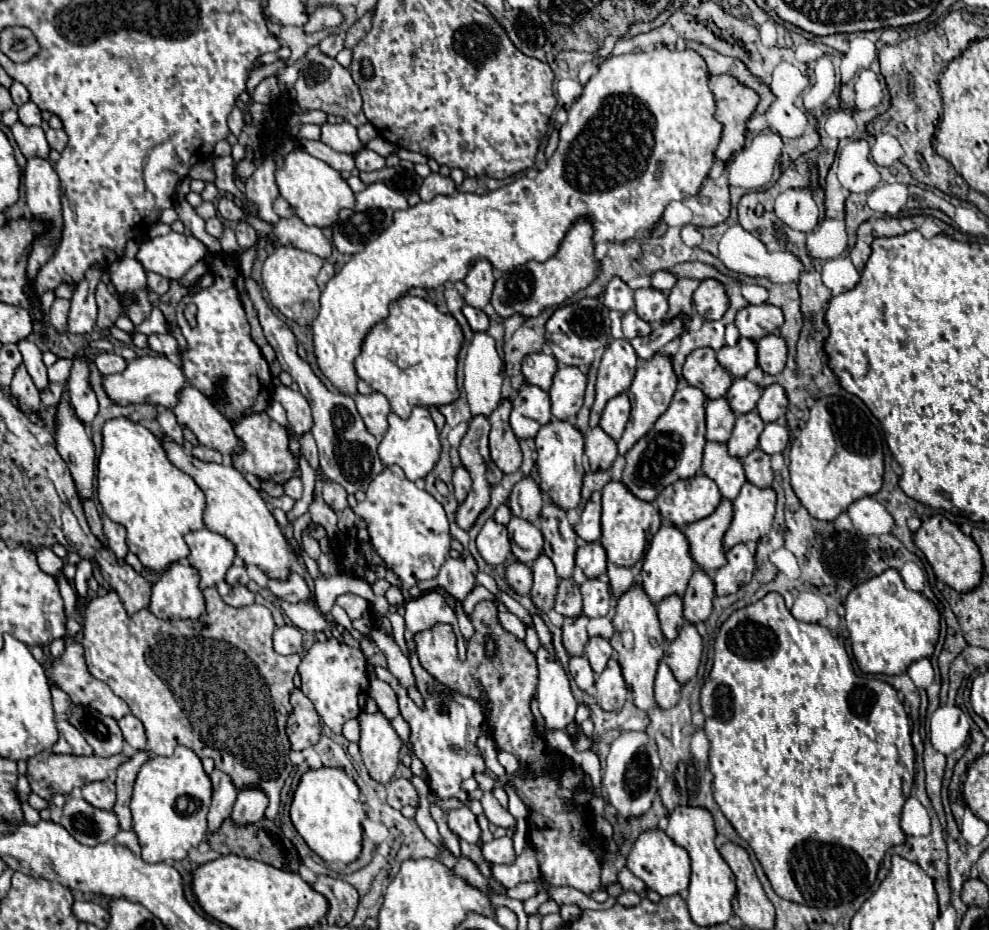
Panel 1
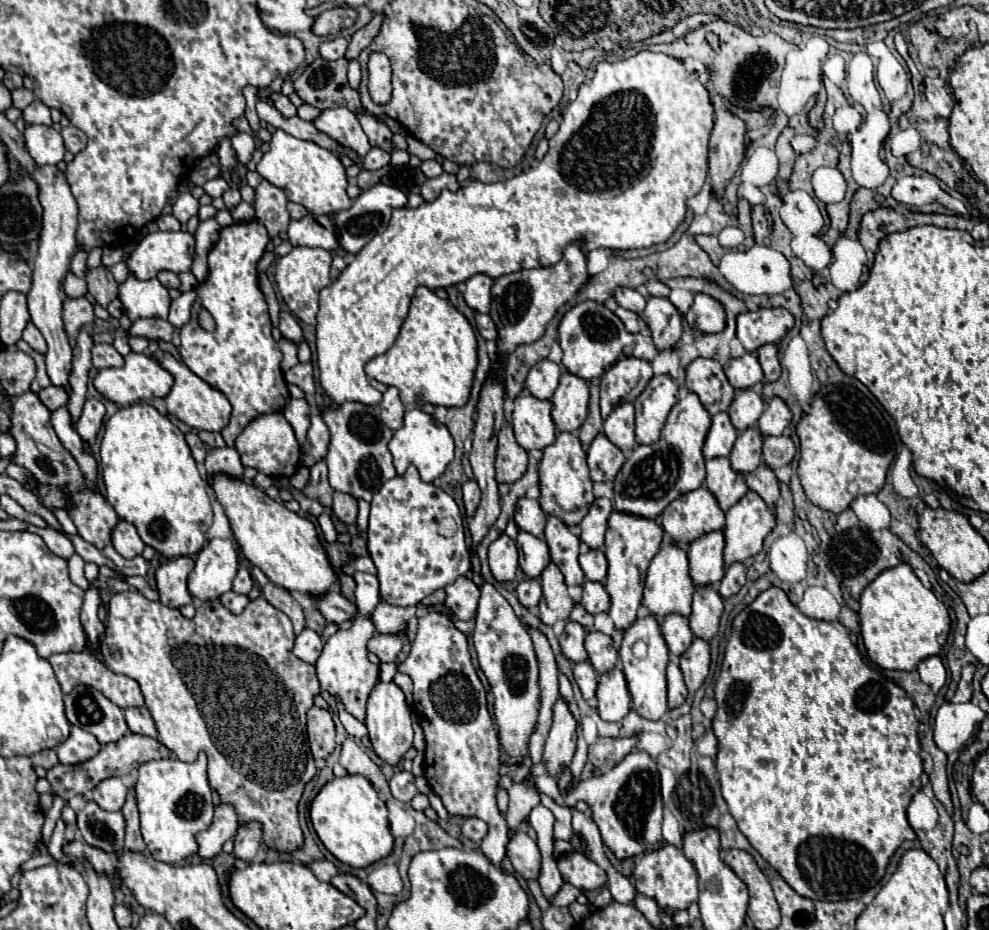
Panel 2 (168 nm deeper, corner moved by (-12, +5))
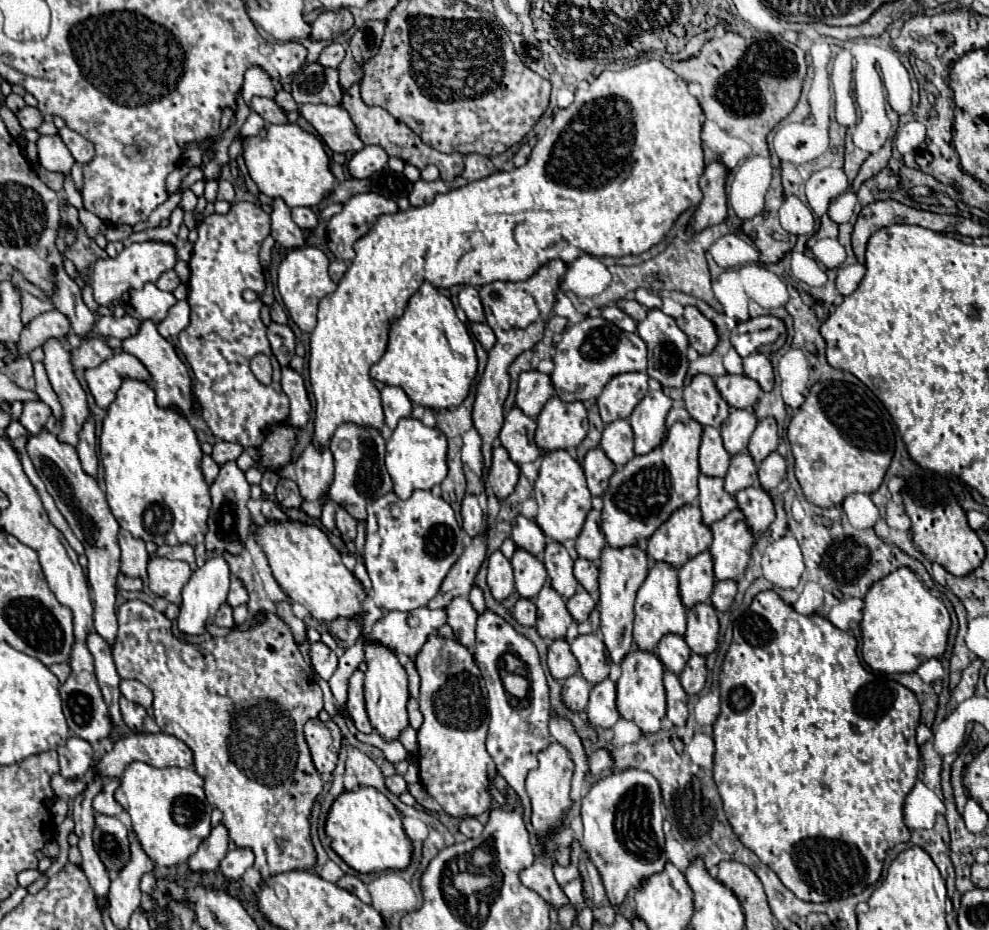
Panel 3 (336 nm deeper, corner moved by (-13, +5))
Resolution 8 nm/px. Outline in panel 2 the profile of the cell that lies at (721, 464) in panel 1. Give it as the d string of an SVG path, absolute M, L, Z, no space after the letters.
M714 458L706 462L706 482L704 486L714 494L718 506L726 512L734 506L748 488L744 486L744 476L736 474L728 466L728 458Z

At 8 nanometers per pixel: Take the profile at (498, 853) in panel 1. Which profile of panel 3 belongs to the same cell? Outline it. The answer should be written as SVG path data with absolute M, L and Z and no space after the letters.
M535 860L533 866L521 870L521 882L535 890L539 896L545 898L545 902L553 904L555 908L561 908L563 904L567 904L567 896L563 894L563 890L557 886L555 878L553 878L553 870L551 870L551 864L545 864L541 860Z

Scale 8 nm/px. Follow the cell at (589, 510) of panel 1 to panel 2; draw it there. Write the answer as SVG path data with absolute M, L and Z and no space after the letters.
M598 498L592 502L588 514L580 522L580 542L584 542L590 550L600 550L604 546L604 532L608 526L608 518L612 514L612 502L608 498Z

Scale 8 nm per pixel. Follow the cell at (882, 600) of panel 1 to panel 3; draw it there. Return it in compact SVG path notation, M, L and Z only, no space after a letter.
M899 568L875 582L865 596L861 620L863 660L877 672L915 672L921 662L943 656L949 626L945 604L929 594L913 570Z

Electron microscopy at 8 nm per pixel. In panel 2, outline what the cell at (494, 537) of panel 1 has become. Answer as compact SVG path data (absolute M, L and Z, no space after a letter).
M502 534L496 542L490 544L488 548L488 560L490 560L490 570L492 576L498 582L512 582L518 570L518 550L516 542Z

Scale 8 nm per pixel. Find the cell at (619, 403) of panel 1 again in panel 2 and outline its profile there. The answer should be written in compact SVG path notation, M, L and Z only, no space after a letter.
M622 402L620 406L616 406L616 410L612 410L612 414L604 420L604 436L622 452L628 452L636 446L634 406L630 402Z

